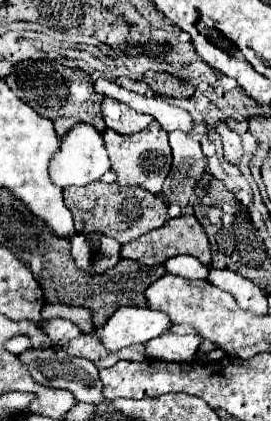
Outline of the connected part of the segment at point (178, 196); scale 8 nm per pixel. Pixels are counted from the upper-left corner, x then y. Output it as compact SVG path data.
M181 131L169 133L169 143L173 149L173 167L167 177L167 185L163 185L161 197L167 203L179 203L185 207L193 199L197 179L205 173L205 155L201 145Z

